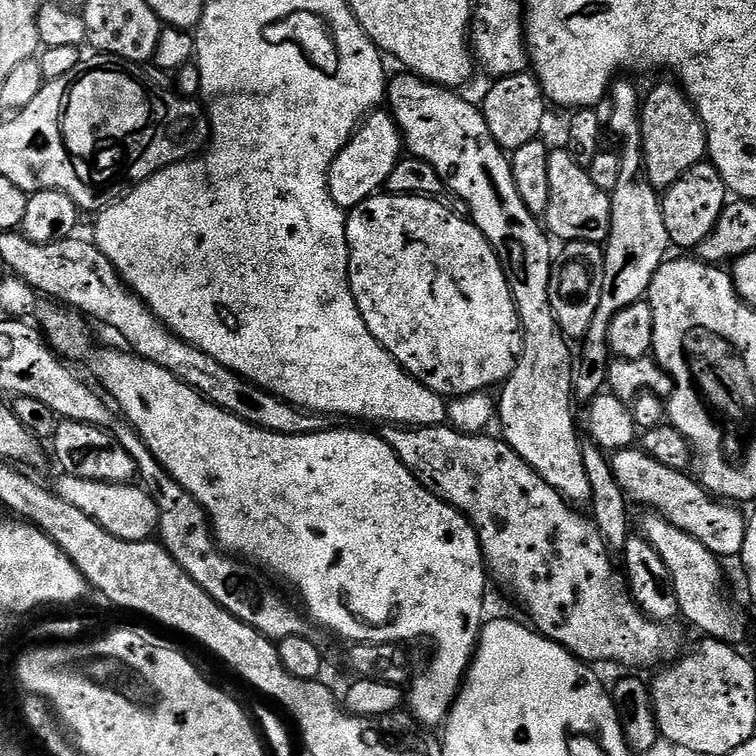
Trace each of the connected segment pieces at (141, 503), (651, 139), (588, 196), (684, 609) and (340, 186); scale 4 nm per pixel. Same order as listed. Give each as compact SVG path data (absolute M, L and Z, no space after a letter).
M61 475L60 481L54 484L57 496L62 497L70 506L78 506L82 514L90 514L98 526L126 542L152 540L160 527L160 515L154 498L143 487L135 483L111 484L110 482L90 482L82 478Z
M675 83L672 84L660 84L649 96L645 95L640 109L640 151L644 154L644 173L650 186L658 190L667 190L671 184L678 182L686 170L705 159L708 150L708 135L700 115L683 91Z
M566 150L549 151L548 173L550 174L550 202L542 220L547 231L557 241L590 242L603 245L612 225L612 197L594 184L589 169L578 166Z
M644 514L640 520L639 535L666 562L666 570L672 579L674 594L678 598L680 616L688 619L705 637L722 640L733 646L743 645L748 636L748 620L732 604L727 604L728 596L724 593L724 574L720 570L721 561L698 538L678 530L666 518L658 514Z
M391 111L373 112L356 129L352 140L346 142L346 146L330 166L328 192L334 198L334 202L340 208L351 210L357 208L364 200L377 195L387 185L390 174L394 174L394 166L398 166L404 151L400 128Z

